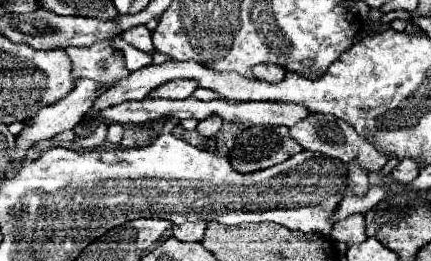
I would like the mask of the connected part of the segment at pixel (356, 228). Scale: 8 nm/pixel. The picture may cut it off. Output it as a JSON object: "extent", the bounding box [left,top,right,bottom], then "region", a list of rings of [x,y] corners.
{"extent":[333,213,367,245],"region":[[[361,213],[349,215],[343,221],[337,221],[337,225],[333,227],[333,239],[343,241],[347,245],[359,245],[367,239],[365,235],[365,221]]]}

